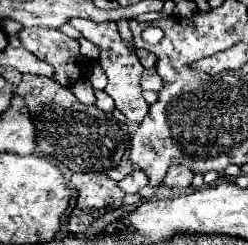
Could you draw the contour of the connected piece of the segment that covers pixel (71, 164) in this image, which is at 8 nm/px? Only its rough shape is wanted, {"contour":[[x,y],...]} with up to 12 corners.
{"contour":[[50,77],[16,93],[36,151],[64,173],[116,167],[128,123]]}

